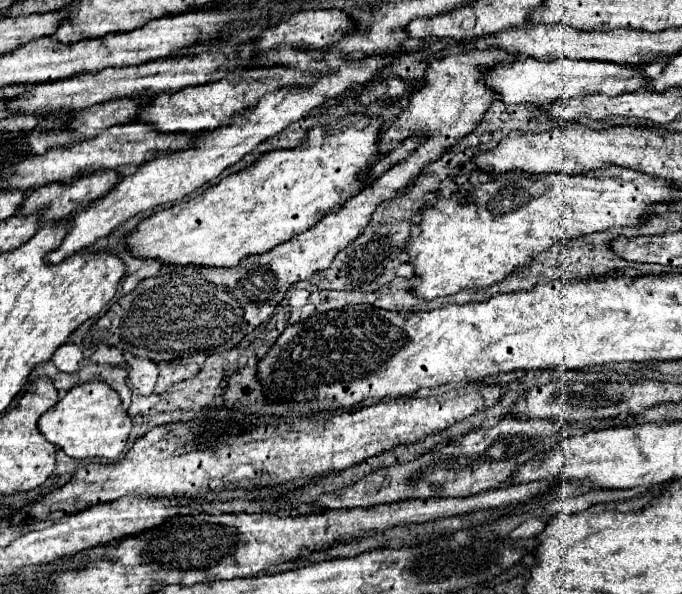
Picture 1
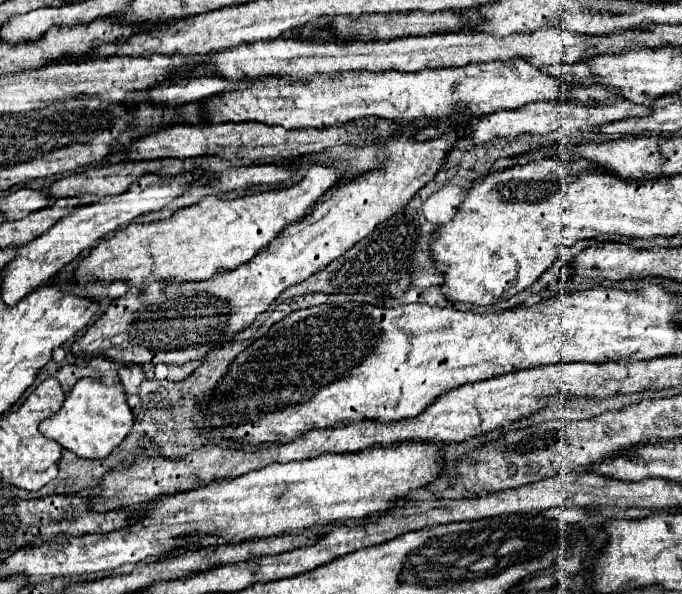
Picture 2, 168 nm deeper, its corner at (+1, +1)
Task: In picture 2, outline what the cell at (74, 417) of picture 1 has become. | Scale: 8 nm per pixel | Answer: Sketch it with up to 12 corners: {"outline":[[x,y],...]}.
{"outline":[[91,377],[39,425],[77,457],[105,459],[133,427],[123,387]]}

